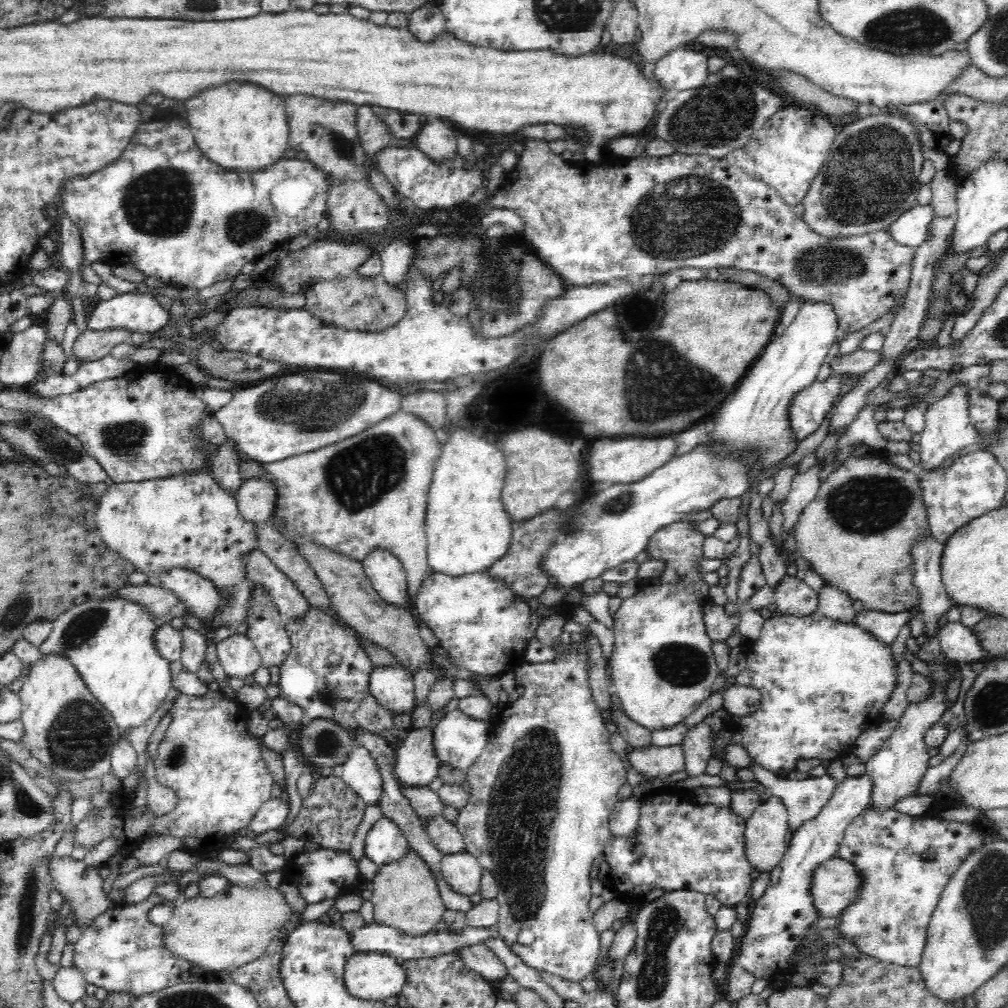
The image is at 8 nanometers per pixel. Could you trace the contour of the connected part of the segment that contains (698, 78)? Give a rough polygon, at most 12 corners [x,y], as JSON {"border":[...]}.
{"border":[[684,46],[656,62],[653,76],[667,100],[698,88],[708,56]]}

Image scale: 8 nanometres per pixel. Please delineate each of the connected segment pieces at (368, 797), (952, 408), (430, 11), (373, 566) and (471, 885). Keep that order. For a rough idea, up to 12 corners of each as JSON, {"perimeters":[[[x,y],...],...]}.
{"perimeters":[[[356,746],[341,765],[341,780],[365,806],[378,805],[383,775]],[[968,384],[927,408],[921,474],[980,442],[969,421]],[[438,5],[410,13],[407,27],[419,41],[444,32]],[[373,549],[363,571],[385,601],[406,602],[407,574],[389,549]],[[448,853],[441,875],[457,894],[479,893],[483,868],[472,853]]]}

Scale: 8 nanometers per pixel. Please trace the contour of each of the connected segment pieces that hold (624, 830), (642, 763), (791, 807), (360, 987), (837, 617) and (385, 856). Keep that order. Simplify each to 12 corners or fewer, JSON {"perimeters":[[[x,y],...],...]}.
{"perimeters":[[[620,799],[609,817],[613,837],[637,832],[640,802]],[[681,745],[636,748],[630,765],[647,778],[685,770]],[[755,763],[765,795],[780,798],[796,831],[838,786],[830,774],[782,779]],[[355,953],[344,970],[348,994],[383,1001],[400,994],[399,960]],[[824,581],[818,612],[842,624],[855,622],[853,601]],[[383,815],[366,836],[364,854],[384,866],[404,856],[408,841]]]}

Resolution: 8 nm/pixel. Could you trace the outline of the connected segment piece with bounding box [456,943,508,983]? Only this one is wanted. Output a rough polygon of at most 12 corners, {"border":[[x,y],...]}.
{"border":[[484,943],[460,950],[464,964],[491,983],[508,976]]}

